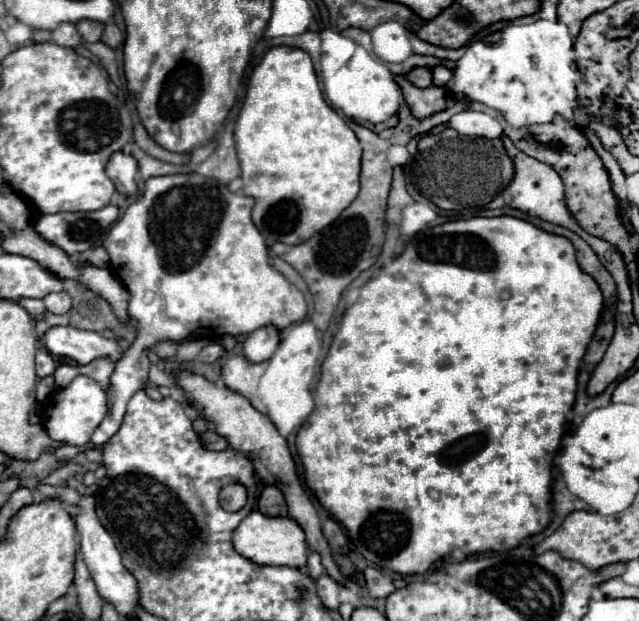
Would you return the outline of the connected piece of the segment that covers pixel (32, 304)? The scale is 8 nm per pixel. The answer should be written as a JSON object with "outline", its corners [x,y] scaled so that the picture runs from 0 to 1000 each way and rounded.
{"outline":[[[33,480],[33,483],[27,483],[27,490],[33,490],[33,493],[49,506],[49,512],[55,512],[55,515],[64,515],[67,506],[70,506],[70,496],[67,496],[67,486],[64,486],[64,483]]]}

